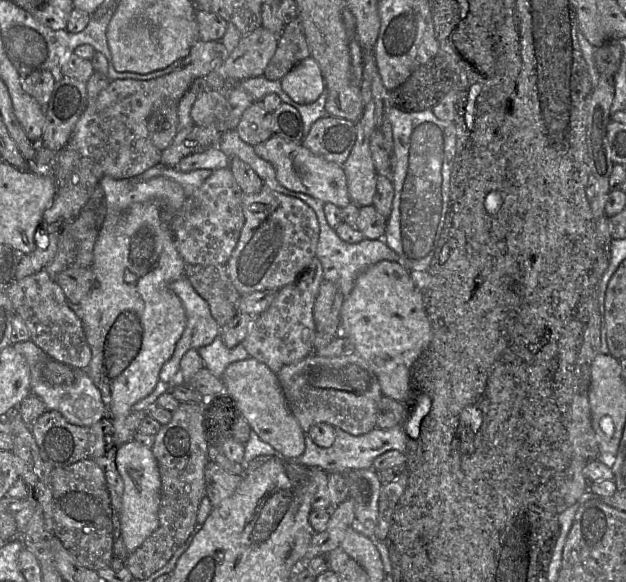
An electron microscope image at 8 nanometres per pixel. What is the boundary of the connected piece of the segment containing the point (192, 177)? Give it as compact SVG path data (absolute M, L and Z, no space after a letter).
M158 163L138 177L135 177L134 180L147 181L158 176L166 177L180 184L184 190L185 196L189 197L209 178L211 173L212 171L207 169L182 172L178 170L178 166L169 168L161 163Z

